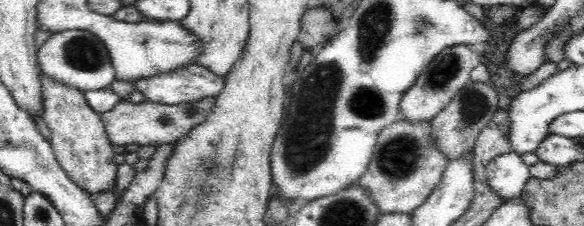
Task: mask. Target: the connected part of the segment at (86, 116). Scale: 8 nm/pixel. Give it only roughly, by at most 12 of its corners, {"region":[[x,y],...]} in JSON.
{"region":[[40,70],[43,120],[61,169],[89,195],[119,166],[101,115]]}

